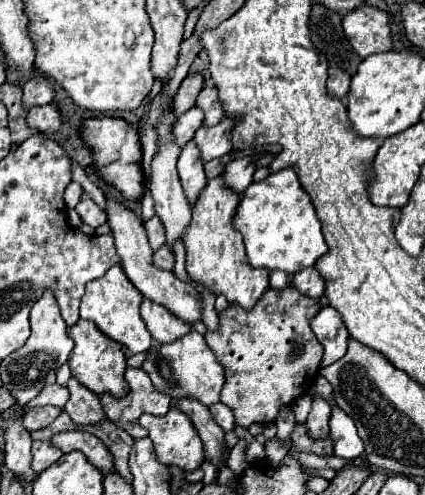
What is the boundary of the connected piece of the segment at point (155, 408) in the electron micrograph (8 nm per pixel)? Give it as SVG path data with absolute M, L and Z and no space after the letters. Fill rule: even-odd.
M128 368L126 382L130 384L130 394L124 398L114 398L112 394L102 394L102 408L108 420L118 428L126 430L132 438L148 436L146 428L140 428L138 418L142 414L164 416L170 410L170 396L154 390L150 376L142 368Z

